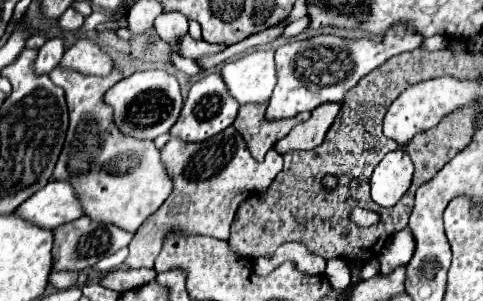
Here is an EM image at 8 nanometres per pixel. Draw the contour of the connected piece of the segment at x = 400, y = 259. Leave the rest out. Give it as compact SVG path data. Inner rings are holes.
M408 228L396 232L396 236L390 236L388 244L384 246L384 250L382 250L380 258L378 258L380 264L382 264L380 274L388 276L396 268L406 266L408 260L412 258L412 248L414 248L414 244L412 244L412 232L408 232Z

